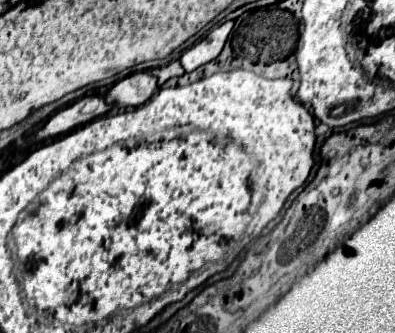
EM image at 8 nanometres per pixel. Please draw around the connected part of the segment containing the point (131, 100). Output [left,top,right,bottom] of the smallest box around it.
[104,72,158,106]

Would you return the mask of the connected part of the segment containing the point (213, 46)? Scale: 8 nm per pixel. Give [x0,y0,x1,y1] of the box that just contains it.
[180,22,234,72]

